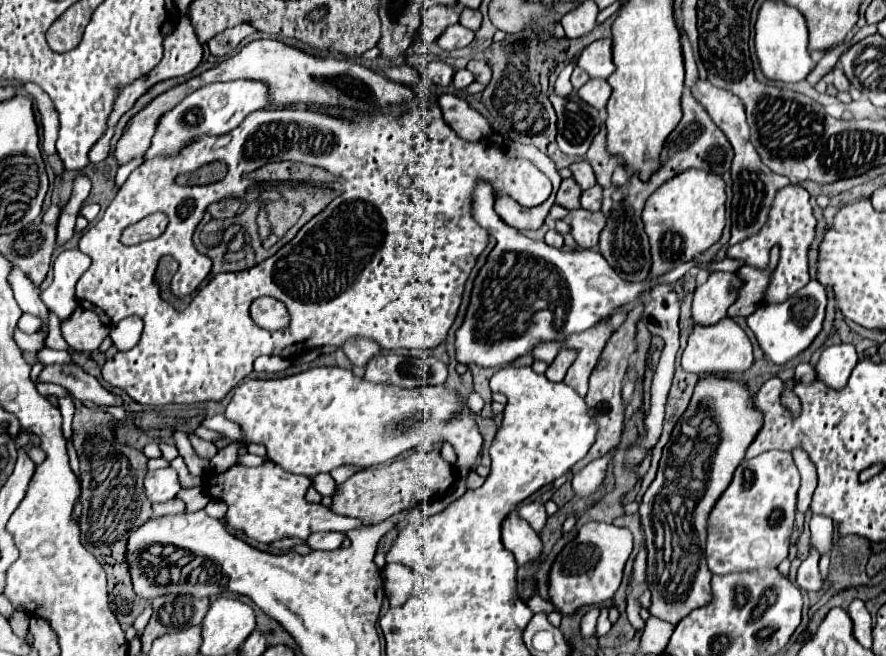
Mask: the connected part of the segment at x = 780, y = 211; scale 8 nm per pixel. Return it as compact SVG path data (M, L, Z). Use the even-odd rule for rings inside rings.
M788 184L776 192L776 198L772 202L768 222L756 234L750 238L744 238L742 242L728 246L726 256L728 258L740 258L744 264L766 270L768 268L768 252L774 245L779 245L780 259L775 270L770 274L770 284L764 296L765 303L786 302L790 296L794 296L802 286L810 282L808 274L808 250L816 236L816 218L812 214L810 206L810 194L800 184Z

